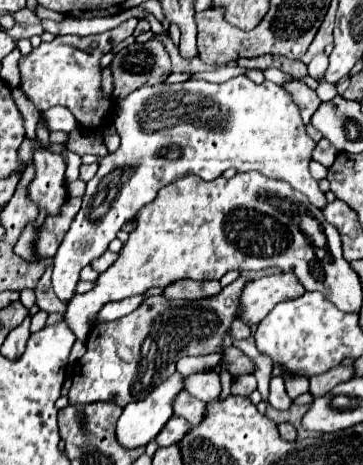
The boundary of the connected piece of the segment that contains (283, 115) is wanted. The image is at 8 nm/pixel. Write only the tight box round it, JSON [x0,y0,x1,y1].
[53,75,327,303]

